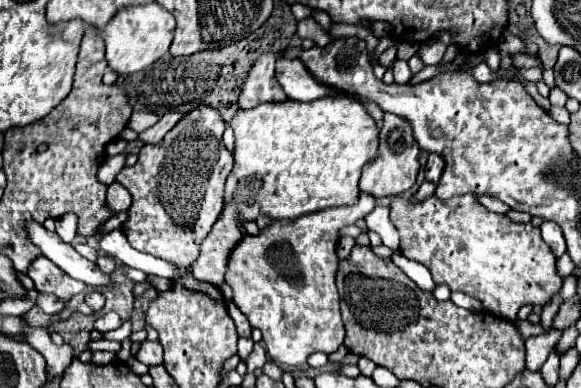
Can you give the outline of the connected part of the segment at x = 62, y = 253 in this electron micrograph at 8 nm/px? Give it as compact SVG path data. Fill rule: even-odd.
M26 221L24 231L26 231L30 243L36 245L44 257L48 257L54 265L58 265L72 279L88 283L88 285L110 285L108 275L102 273L96 263L82 259L82 255L78 255L72 245L64 243L58 237L58 233L44 229L36 221Z

